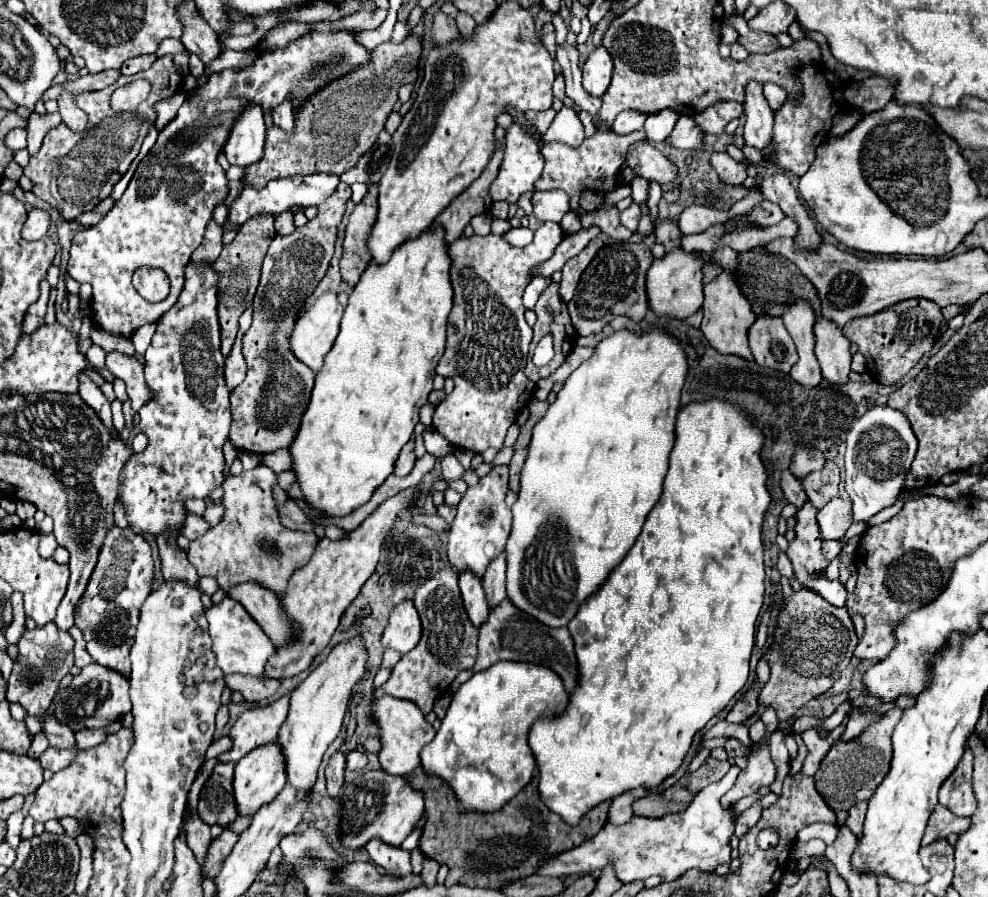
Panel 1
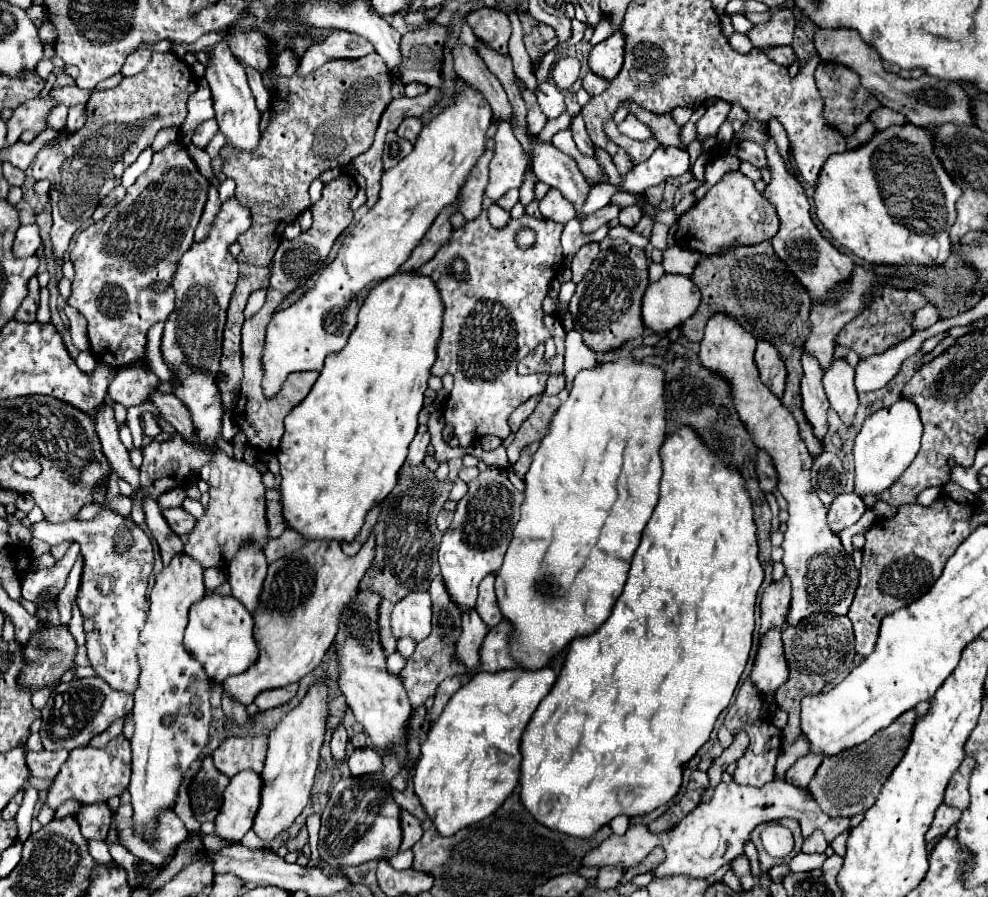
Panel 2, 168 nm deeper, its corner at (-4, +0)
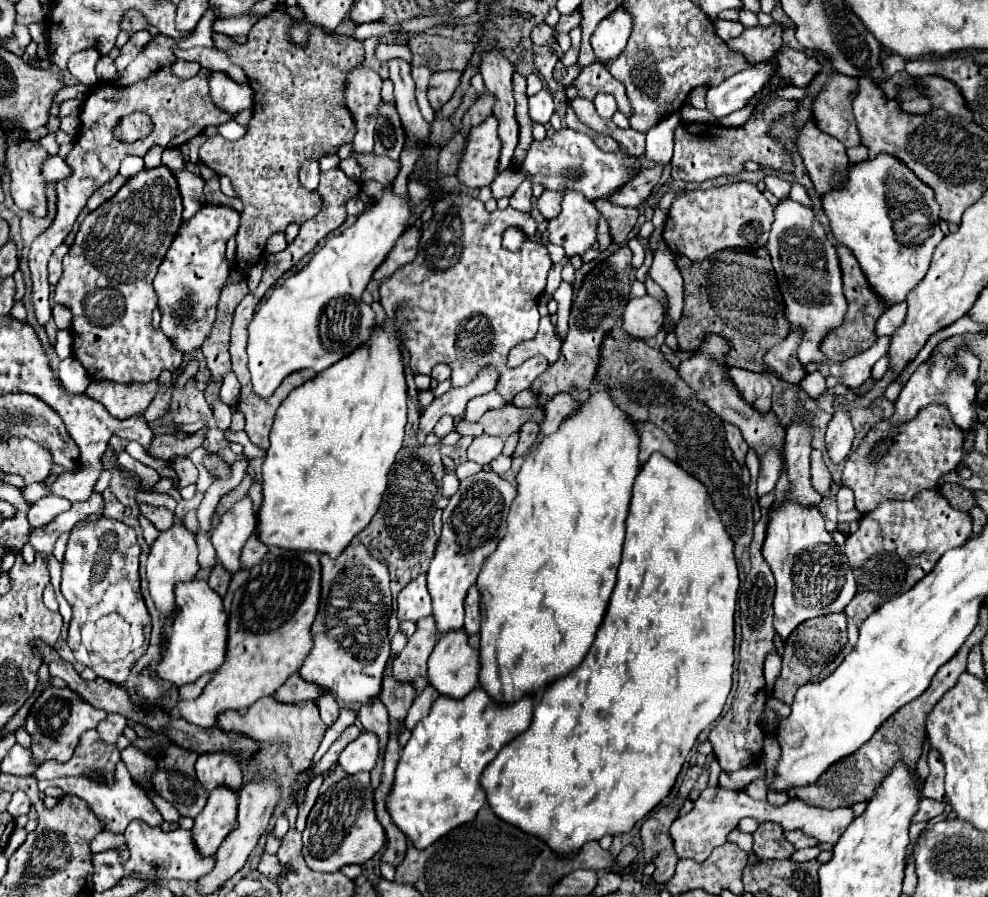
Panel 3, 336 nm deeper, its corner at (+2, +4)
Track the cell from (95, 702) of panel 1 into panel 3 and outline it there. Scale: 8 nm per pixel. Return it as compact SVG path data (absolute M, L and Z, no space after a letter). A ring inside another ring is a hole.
M52 685L46 687L32 705L26 721L26 731L32 735L30 751L34 761L44 763L48 759L54 759L58 763L66 763L72 757L80 735L88 729L96 729L104 717L106 717L104 711L98 711L92 705L88 705L72 689L58 689Z

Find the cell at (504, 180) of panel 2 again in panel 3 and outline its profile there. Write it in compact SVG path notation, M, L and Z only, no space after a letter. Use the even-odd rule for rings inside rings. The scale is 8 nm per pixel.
M488 117L486 121L468 131L456 171L456 177L462 185L480 189L490 185L498 175L496 165L500 155L500 139L496 129L498 121L494 117Z

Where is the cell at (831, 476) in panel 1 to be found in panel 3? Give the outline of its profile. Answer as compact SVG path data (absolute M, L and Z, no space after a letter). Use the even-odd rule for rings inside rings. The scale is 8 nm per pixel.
M812 451L810 453L810 469L812 469L812 485L814 489L824 495L824 491L830 487L830 471L824 463L822 451Z

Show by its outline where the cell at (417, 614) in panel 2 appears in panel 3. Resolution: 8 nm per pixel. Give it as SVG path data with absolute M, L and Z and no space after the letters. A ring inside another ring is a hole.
M418 575L398 595L398 619L418 621L420 617L428 617L430 613L432 613L432 601L426 589L426 575Z

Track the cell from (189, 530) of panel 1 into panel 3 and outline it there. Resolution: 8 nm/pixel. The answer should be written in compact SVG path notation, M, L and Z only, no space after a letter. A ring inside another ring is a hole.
M142 503L142 505L138 507L138 511L140 511L142 517L150 519L150 523L152 523L156 529L160 529L160 531L170 529L172 523L174 523L174 513L168 511L166 507L154 507L154 505Z

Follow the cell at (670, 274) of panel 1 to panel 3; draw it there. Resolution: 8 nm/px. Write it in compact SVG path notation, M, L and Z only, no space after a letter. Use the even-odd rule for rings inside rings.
M644 295L640 299L630 299L622 315L622 331L634 339L654 337L662 329L664 307L658 299Z

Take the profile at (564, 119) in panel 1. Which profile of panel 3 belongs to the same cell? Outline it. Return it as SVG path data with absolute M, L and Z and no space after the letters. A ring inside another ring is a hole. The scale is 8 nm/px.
M562 127L560 131L548 135L544 141L533 140L530 151L522 163L520 173L513 175L508 170L503 171L498 174L490 187L493 198L498 200L503 197L511 197L517 186L524 179L528 179L534 185L540 183L550 191L574 189L574 191L580 191L586 199L594 201L594 199L610 197L612 193L616 193L634 175L638 175L640 169L642 169L642 159L630 155L624 147L620 147L620 151L606 153L600 147L596 147L588 135Z

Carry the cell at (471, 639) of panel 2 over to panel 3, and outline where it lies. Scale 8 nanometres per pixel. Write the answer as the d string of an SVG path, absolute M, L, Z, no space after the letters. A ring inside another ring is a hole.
M464 629L442 635L428 657L428 683L438 689L440 695L462 699L478 685L478 653L468 645Z

